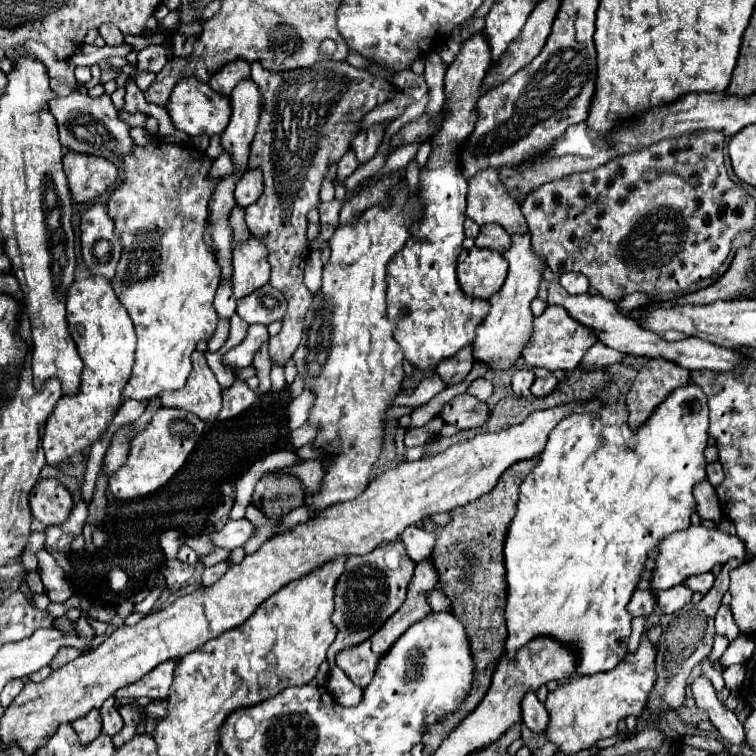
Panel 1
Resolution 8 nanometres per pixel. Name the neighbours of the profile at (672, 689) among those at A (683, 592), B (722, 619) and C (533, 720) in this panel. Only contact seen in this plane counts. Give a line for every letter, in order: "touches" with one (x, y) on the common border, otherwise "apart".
A: touches (678, 609)
B: touches (714, 619)
C: apart

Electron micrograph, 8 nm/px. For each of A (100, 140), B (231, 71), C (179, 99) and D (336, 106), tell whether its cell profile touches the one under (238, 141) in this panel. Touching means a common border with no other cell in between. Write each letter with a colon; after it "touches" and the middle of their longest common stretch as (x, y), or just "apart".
A: apart
B: touches (237, 84)
C: touches (230, 115)
D: touches (259, 119)

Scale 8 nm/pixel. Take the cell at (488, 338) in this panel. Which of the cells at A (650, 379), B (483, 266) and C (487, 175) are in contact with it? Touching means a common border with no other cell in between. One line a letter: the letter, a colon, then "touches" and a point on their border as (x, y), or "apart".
A: apart
B: touches (505, 277)
C: touches (518, 232)

